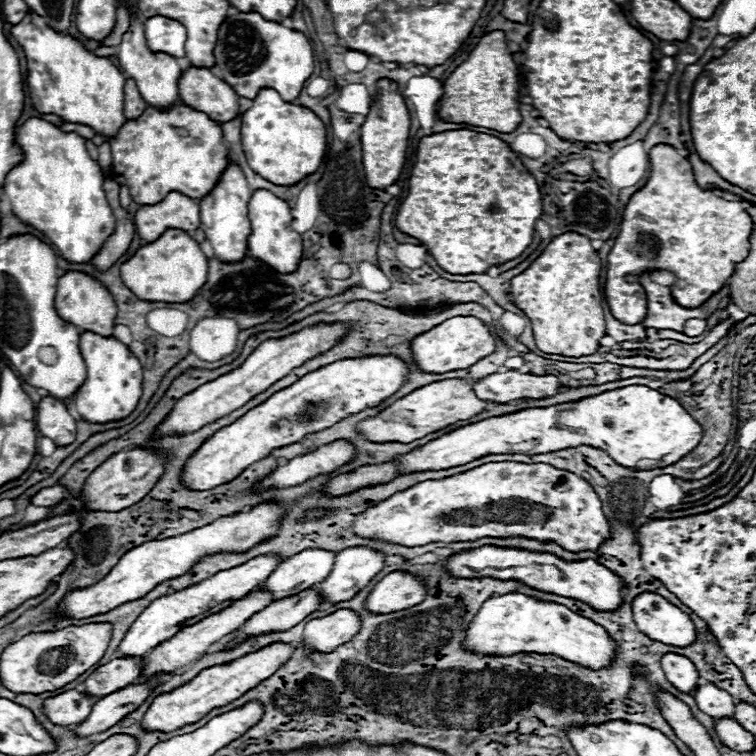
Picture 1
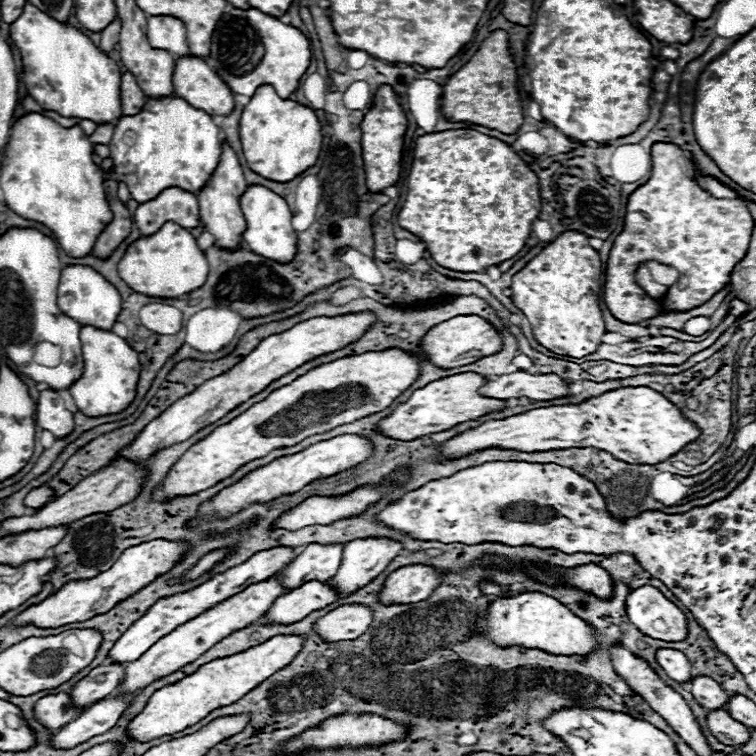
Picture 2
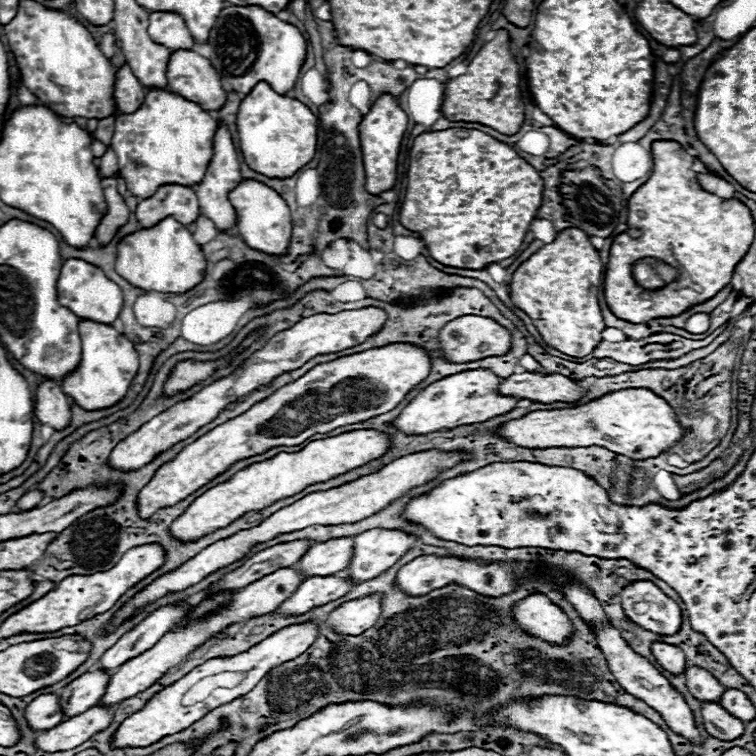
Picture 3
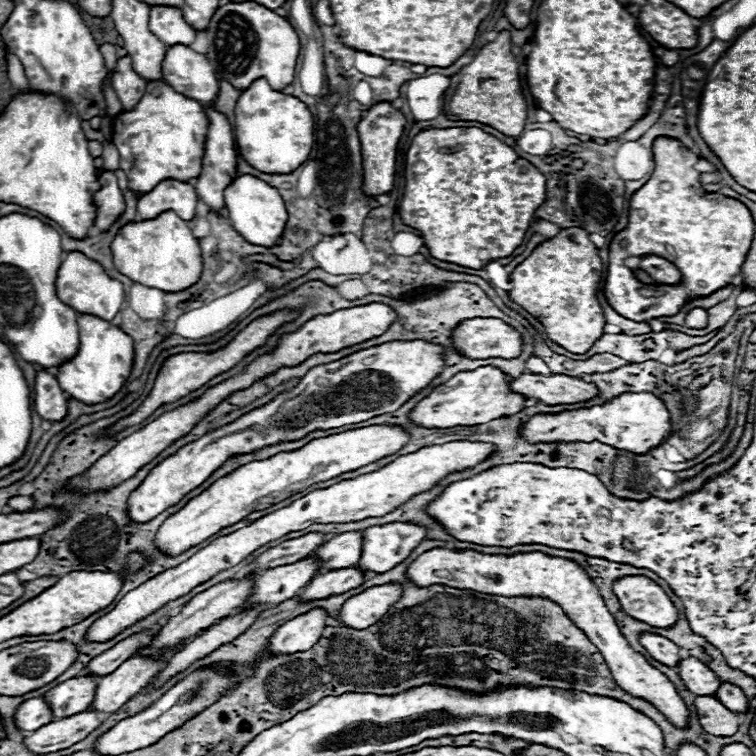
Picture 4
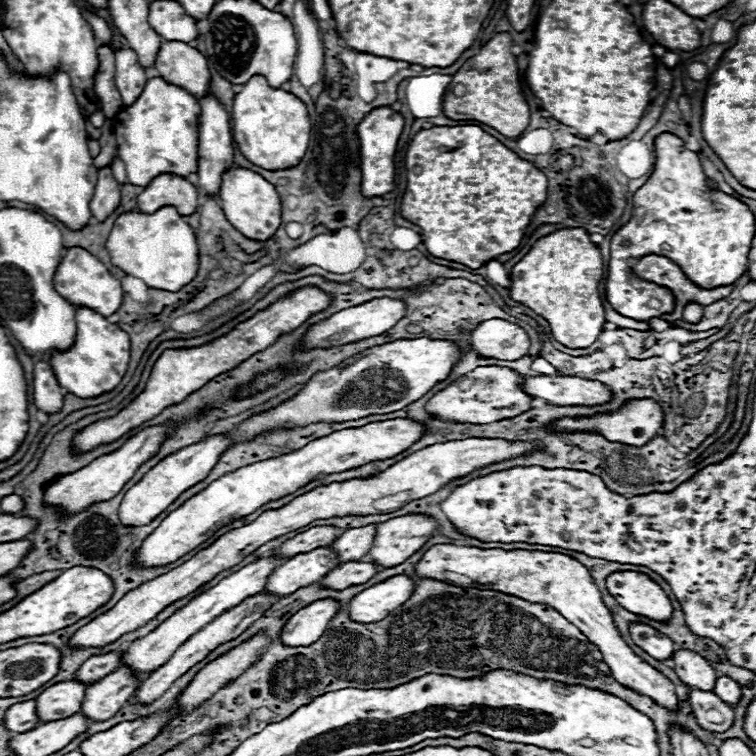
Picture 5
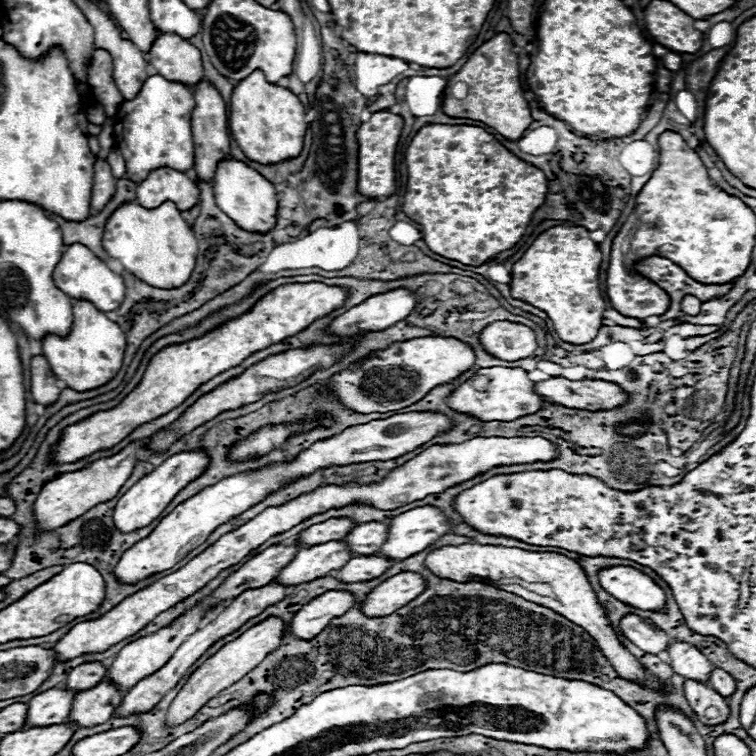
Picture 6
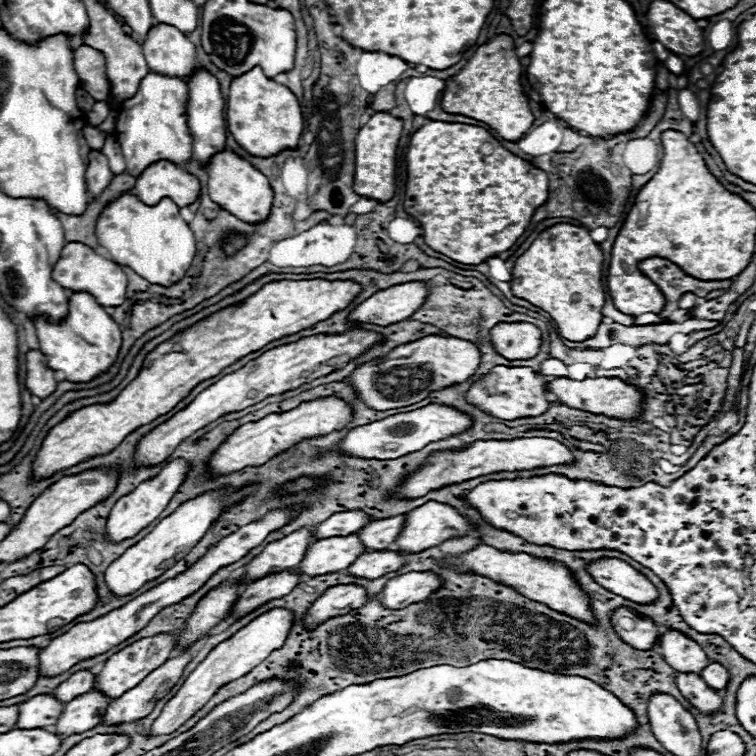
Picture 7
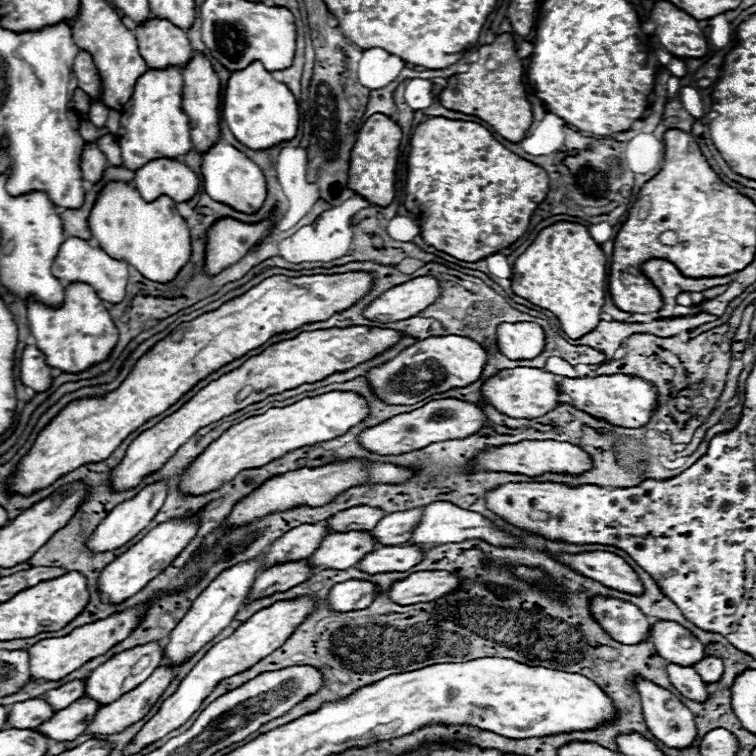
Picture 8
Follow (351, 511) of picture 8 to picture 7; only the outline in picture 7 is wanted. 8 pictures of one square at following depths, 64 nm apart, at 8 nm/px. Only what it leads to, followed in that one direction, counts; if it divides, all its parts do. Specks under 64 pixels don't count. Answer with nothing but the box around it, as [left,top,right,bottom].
[312,512,370,540]

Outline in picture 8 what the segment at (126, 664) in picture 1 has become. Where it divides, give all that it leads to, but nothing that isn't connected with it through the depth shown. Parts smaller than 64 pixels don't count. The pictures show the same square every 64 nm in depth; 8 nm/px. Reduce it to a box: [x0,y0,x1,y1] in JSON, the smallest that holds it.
[8,698,56,728]

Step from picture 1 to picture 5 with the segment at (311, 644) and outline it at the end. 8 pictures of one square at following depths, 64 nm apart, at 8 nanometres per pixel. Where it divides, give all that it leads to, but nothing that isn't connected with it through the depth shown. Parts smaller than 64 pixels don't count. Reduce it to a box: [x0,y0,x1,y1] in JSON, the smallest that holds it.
[348,576,414,624]

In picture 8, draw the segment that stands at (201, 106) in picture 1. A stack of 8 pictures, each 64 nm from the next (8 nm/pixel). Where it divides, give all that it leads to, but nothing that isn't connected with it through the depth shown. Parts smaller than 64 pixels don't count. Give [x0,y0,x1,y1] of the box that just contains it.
[136,20,194,70]

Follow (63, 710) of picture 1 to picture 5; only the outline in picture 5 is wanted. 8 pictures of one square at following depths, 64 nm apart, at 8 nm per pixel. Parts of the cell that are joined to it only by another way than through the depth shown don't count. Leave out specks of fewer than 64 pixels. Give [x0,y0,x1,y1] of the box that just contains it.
[4,700,40,732]

